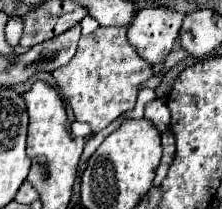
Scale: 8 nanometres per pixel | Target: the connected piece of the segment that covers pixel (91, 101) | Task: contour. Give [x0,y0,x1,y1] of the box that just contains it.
[53,28,153,132]

